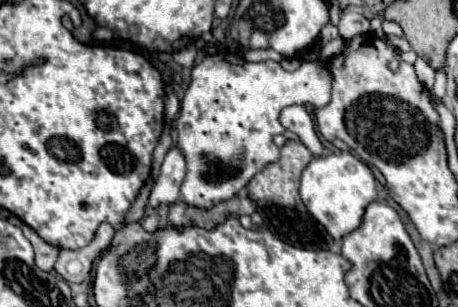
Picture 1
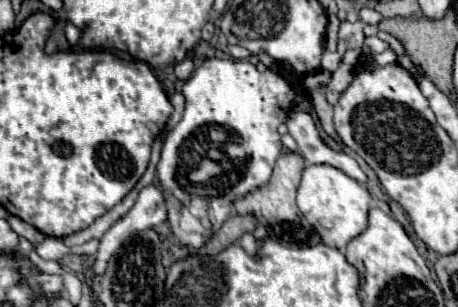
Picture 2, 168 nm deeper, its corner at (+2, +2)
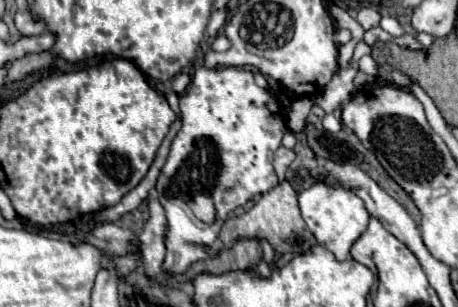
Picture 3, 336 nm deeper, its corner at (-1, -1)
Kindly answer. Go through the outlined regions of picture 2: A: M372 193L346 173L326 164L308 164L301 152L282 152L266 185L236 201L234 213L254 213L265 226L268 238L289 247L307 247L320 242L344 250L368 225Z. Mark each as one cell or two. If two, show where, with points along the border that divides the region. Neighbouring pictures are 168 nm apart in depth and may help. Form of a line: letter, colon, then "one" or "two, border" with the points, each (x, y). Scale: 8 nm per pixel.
A: two, border (307, 163), (301, 171), (295, 202), (297, 208), (321, 241)

